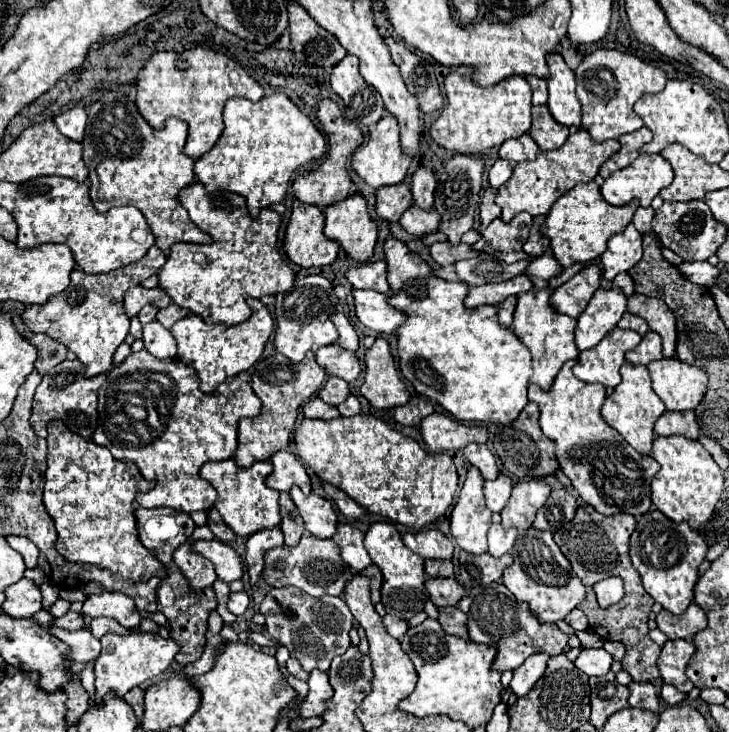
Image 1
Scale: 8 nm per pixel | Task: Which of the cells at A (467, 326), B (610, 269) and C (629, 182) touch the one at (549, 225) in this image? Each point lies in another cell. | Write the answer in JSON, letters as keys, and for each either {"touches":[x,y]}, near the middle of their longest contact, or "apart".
{"A":"apart","B":{"touches":[611,236]},"C":{"touches":[615,204]}}

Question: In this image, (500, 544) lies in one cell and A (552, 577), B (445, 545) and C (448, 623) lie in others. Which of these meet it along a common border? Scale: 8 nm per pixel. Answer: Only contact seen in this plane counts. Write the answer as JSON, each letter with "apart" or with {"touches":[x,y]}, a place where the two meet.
{"A":{"touches":[514,542]},"B":"apart","C":"apart"}

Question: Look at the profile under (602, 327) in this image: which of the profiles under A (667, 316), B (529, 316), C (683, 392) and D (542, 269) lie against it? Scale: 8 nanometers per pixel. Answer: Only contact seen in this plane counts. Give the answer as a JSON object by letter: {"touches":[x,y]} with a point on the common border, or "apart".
{"A":{"touches":[626,303]},"B":{"touches":[573,336]},"C":"apart","D":"apart"}

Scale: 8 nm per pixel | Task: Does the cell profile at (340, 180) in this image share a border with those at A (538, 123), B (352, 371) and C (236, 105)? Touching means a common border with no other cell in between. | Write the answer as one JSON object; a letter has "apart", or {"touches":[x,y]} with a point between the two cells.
{"A":"apart","B":"apart","C":{"touches":[327,146]}}

